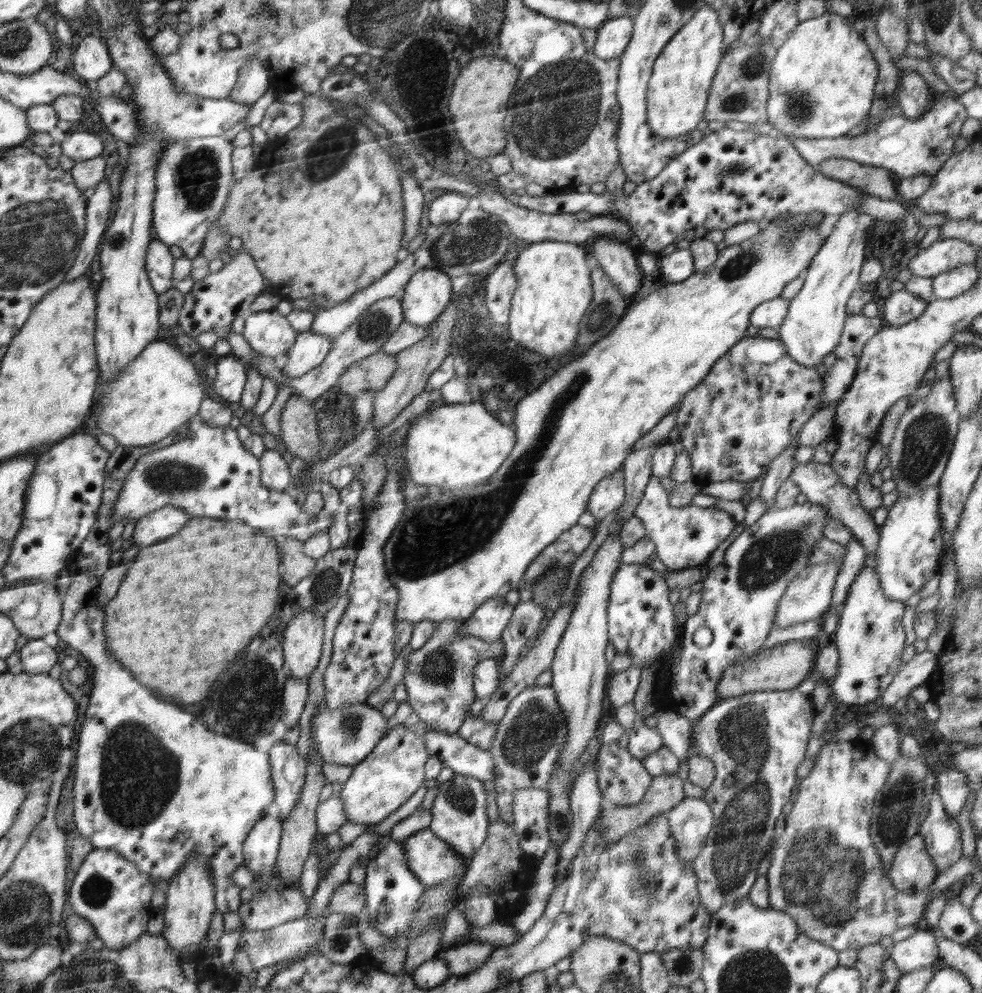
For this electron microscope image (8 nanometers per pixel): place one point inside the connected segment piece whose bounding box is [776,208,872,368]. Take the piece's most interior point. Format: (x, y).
(812, 328)

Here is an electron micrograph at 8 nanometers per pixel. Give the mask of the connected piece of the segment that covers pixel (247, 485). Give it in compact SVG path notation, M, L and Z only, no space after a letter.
M194 416L189 420L188 425L190 427L187 436L179 442L175 444L170 442L170 446L166 448L154 450L136 459L134 469L128 473L118 500L110 511L113 524L120 518L124 518L127 524L130 520L138 520L162 508L174 506L174 508L182 508L193 518L208 517L244 522L251 524L252 528L257 528L258 531L272 532L278 538L296 539L303 543L319 532L328 532L333 523L328 512L322 511L318 512L318 516L308 516L296 501L294 494L291 495L291 492L287 492L286 489L284 491L272 490L262 483L262 466L259 464L259 457L252 454L239 440L236 428L231 428L229 424L218 427L204 424L201 416Z

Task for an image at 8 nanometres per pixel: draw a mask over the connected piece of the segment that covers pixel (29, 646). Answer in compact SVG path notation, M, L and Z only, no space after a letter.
M30 639L19 653L23 670L32 674L48 674L62 656L58 649L50 647L43 639Z

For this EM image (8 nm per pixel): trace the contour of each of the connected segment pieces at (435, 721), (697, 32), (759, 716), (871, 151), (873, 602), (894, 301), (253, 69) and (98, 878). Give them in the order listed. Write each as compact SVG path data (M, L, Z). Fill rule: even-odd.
M448 619L438 622L434 634L424 646L413 650L408 657L403 679L408 704L414 711L414 718L425 730L456 734L476 700L473 689L474 667L487 658L502 658L505 654L501 640L486 642L471 634L461 634L464 621Z
M709 5L698 9L656 57L646 94L647 123L653 133L664 138L679 137L702 122L714 75L726 51L723 26L716 12Z
M797 688L765 690L719 699L693 723L693 753L708 757L716 769L715 779L703 794L703 799L712 809L714 825L692 864L700 900L708 916L716 914L724 904L746 897L759 876L757 868L760 861L774 842L774 824L798 786L796 768L802 768L806 760L806 745L811 738L810 728L815 720L812 711L812 694L804 695Z
M946 93L932 99L931 108L916 120L900 115L888 117L882 119L875 129L855 137L844 135L834 138L788 139L800 156L813 166L827 158L846 158L860 164L891 170L899 180L916 175L928 175L932 178L946 159L954 154L954 142L961 136L960 128L966 118L966 109L958 101L958 96Z
M873 563L863 567L850 586L846 600L839 608L837 627L832 642L839 652L838 672L830 681L832 699L842 704L864 705L882 696L901 664L905 633L902 615L905 602L888 598L874 572Z
M901 289L885 299L882 306L882 320L886 326L902 326L918 318L927 307L928 302L915 294Z
M252 58L239 68L238 82L228 96L238 104L253 105L269 88L269 76L261 60Z
M93 848L78 867L68 900L74 910L73 913L90 922L96 931L96 936L102 939L106 949L122 950L144 936L148 920L154 918L159 912L152 908L152 902L150 902L152 892L154 892L154 886L148 878L148 873L140 871L131 860L112 849Z

